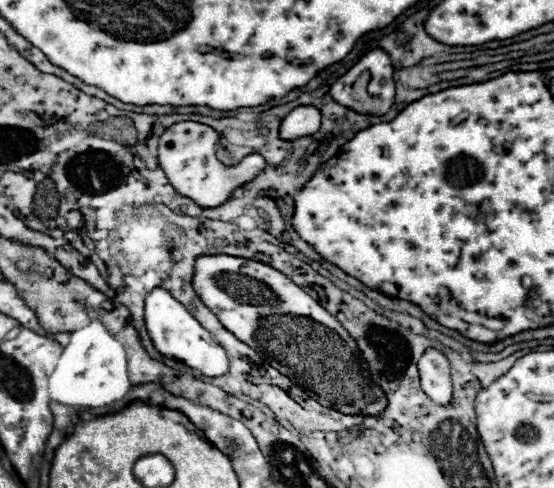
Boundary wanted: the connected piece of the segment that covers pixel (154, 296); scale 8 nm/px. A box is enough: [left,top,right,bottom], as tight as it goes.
[146,288,228,376]

